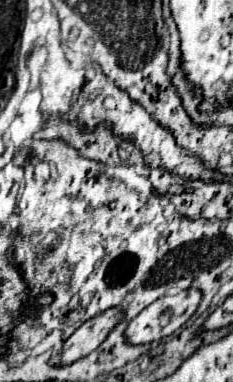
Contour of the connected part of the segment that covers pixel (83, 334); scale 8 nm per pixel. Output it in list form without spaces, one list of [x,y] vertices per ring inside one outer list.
[[[110,308],[108,312],[86,320],[78,330],[74,330],[74,334],[68,340],[64,340],[58,364],[66,366],[66,364],[72,364],[74,360],[88,356],[92,350],[96,350],[104,342],[108,332],[120,320],[122,320],[120,308]]]

